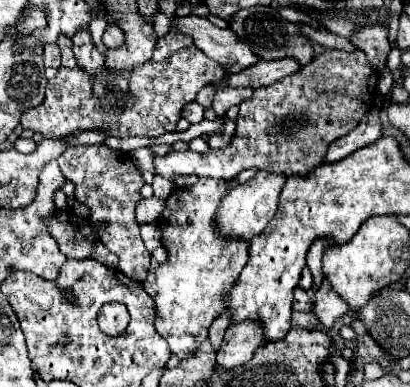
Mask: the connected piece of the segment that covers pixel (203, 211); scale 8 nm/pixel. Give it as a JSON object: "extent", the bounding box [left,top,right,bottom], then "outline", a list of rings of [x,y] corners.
{"extent":[156,178,248,359],"outline":[[[198,178],[196,184],[186,188],[174,188],[172,194],[166,198],[166,206],[158,224],[162,228],[162,246],[168,252],[168,260],[156,268],[156,332],[168,342],[170,350],[178,354],[180,359],[189,358],[198,350],[202,340],[208,336],[210,324],[226,310],[224,298],[228,288],[238,280],[238,274],[248,262],[248,240],[240,238],[222,238],[216,230],[216,214],[224,196],[236,188],[236,180],[214,180],[214,178]]]}

